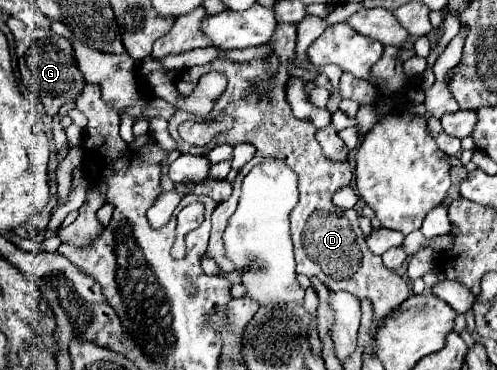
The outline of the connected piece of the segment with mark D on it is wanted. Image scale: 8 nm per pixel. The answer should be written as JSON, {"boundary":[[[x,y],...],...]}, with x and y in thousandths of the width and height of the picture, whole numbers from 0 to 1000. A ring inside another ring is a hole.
{"boundary":[[[569,62],[557,68],[557,78],[545,100],[545,122],[549,122],[549,143],[529,154],[529,159],[513,159],[501,170],[433,159],[416,176],[372,186],[352,219],[360,257],[380,262],[412,197],[437,192],[437,197],[457,203],[457,246],[449,246],[449,257],[433,273],[425,311],[453,300],[469,316],[473,332],[457,359],[445,359],[433,376],[433,392],[457,386],[457,392],[473,397],[481,386],[505,386],[517,403],[513,424],[477,468],[469,527],[433,559],[425,646],[421,646],[416,678],[404,689],[404,700],[425,695],[453,738],[473,727],[473,722],[465,722],[465,705],[449,684],[449,624],[457,619],[461,586],[473,576],[473,559],[481,543],[485,484],[501,468],[501,457],[509,457],[509,441],[521,441],[529,424],[569,430],[602,478],[602,549],[594,554],[594,565],[581,581],[586,586],[586,646],[594,662],[598,738],[610,738],[622,749],[634,743],[642,759],[650,759],[658,770],[662,786],[702,786],[722,814],[742,808],[751,824],[746,938],[755,943],[755,900],[759,900],[763,873],[779,851],[787,851],[787,841],[795,841],[827,797],[827,781],[811,749],[803,749],[799,738],[771,722],[767,695],[759,695],[742,678],[734,641],[726,630],[722,586],[718,586],[714,565],[694,570],[694,565],[674,559],[666,543],[670,527],[682,511],[690,511],[694,500],[702,500],[710,484],[702,441],[698,435],[694,441],[666,441],[666,435],[650,430],[646,397],[634,376],[638,349],[630,343],[630,332],[598,322],[586,305],[586,289],[573,268],[573,224],[581,214],[577,170],[594,165],[594,68],[569,68]]]}

